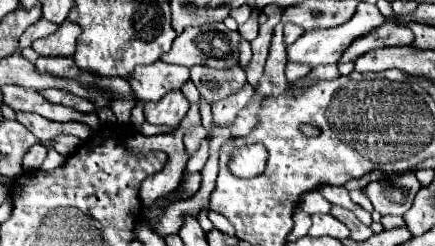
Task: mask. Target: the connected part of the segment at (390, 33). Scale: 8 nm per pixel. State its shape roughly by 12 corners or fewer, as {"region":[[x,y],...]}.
{"region":[[385,21],[357,37],[339,63],[355,61],[377,47],[411,45],[409,29]]}

